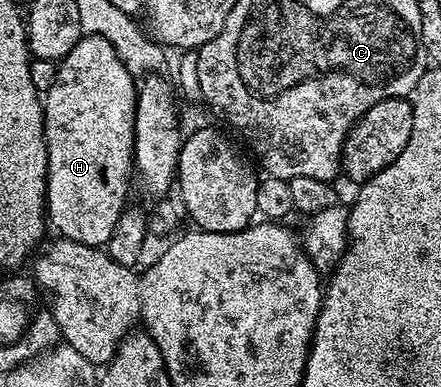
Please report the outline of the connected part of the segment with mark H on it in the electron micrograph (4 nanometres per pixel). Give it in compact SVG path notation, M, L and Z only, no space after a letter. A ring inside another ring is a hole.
M85 35L66 53L66 57L59 60L57 77L54 85L48 91L43 92L42 102L44 104L44 140L46 141L46 153L48 154L48 193L46 196L46 219L49 224L56 226L57 236L69 239L82 245L103 248L110 241L110 233L114 233L114 227L118 225L118 217L122 217L125 207L129 206L128 182L134 179L134 156L136 153L136 96L138 94L138 83L133 72L126 69L122 57L118 57L116 47L106 41L101 35Z

